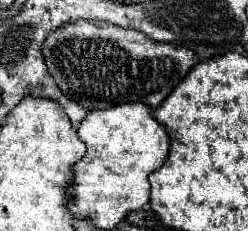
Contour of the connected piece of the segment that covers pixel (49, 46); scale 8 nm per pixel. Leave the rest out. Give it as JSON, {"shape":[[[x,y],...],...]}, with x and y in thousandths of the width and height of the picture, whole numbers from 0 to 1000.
{"shape":[[[351,87],[262,104],[206,139],[165,216],[198,320],[254,407],[359,476],[552,433],[633,468],[802,268],[802,251],[738,199],[609,173],[560,130]]]}

